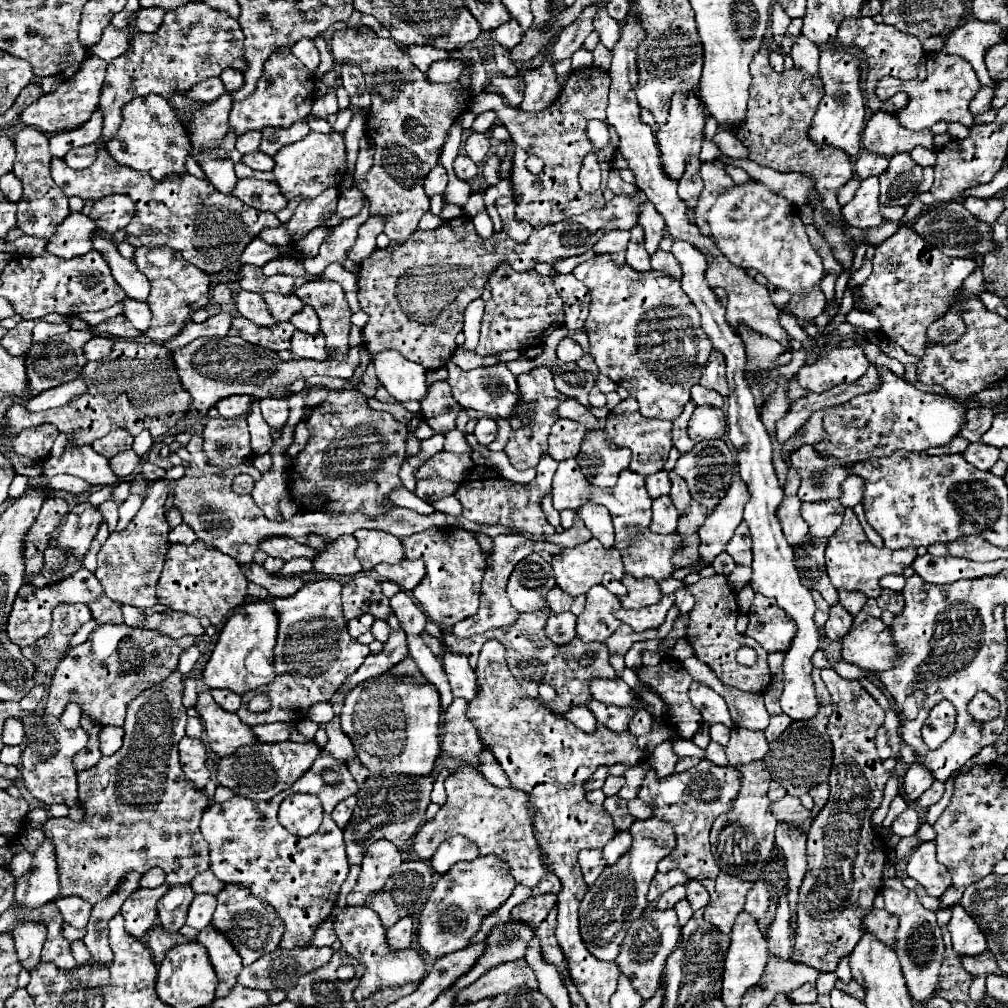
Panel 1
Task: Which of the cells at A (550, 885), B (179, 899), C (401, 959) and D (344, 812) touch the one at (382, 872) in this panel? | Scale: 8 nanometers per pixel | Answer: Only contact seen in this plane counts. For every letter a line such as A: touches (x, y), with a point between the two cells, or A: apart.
A: apart
B: apart
C: touches (355, 905)
D: apart

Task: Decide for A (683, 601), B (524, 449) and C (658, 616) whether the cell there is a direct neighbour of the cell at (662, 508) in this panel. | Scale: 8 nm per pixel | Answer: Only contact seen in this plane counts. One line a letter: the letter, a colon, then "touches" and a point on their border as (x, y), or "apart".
A: apart
B: apart
C: apart

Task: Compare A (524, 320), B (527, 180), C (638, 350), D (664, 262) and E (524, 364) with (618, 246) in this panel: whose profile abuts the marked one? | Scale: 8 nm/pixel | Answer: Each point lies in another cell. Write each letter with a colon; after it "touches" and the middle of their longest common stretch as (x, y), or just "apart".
A: apart
B: apart
C: touches (612, 259)
D: apart
E: apart

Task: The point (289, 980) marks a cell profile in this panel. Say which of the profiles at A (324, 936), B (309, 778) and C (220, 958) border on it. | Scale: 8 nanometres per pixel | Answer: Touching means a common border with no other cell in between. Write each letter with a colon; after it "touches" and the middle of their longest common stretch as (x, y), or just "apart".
A: touches (317, 946)
B: touches (292, 947)
C: touches (238, 973)

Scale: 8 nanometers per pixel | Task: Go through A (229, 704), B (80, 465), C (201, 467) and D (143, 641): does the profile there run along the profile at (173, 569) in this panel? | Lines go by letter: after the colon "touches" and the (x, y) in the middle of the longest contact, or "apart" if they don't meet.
A: apart
B: apart
C: touches (218, 550)
D: apart

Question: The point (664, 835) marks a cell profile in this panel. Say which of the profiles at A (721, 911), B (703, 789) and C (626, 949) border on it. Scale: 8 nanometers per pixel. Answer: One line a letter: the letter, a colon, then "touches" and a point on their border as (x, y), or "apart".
A: apart
B: touches (675, 839)
C: touches (625, 934)

